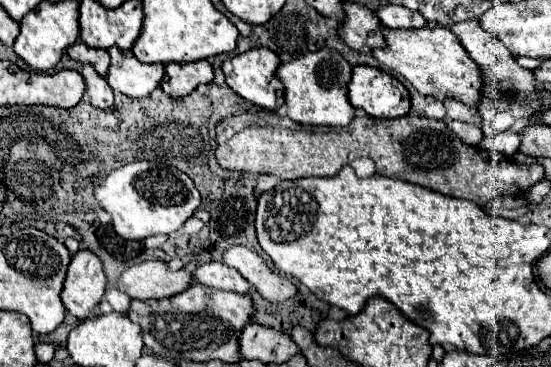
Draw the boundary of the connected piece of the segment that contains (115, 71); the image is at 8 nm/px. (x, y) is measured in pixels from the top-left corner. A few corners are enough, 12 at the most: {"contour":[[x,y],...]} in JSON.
{"contour":[[112,47],[106,81],[126,97],[146,97],[164,77],[130,49]]}

